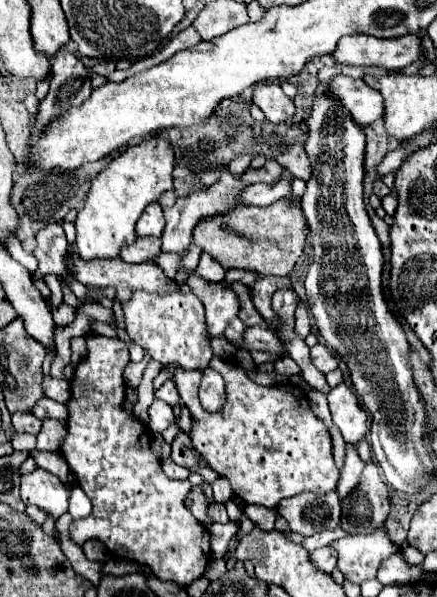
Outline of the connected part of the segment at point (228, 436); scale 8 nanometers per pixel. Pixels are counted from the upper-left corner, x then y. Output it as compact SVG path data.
M212 357L208 367L222 373L222 377L226 381L226 399L228 401L222 407L222 411L218 411L218 413L204 411L198 401L198 385L200 385L200 377L202 377L202 373L198 369L196 371L176 371L174 383L178 387L182 403L192 413L190 439L192 439L194 449L208 461L208 465L212 469L218 471L218 475L226 475L230 479L236 495L242 495L242 499L246 499L246 503L276 507L282 499L294 497L302 491L326 493L326 491L336 489L340 471L332 459L332 439L330 439L328 427L322 421L318 421L318 417L312 413L310 401L302 389L294 387L292 383L272 385L272 387L256 385L234 359Z

